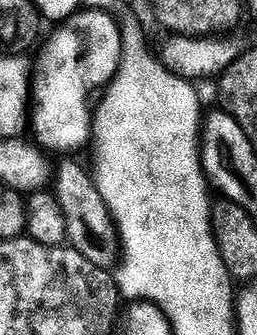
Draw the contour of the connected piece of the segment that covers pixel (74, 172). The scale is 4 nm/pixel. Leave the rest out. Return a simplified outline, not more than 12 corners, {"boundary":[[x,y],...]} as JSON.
{"boundary":[[77,163],[55,175],[68,246],[116,268],[117,222]]}

